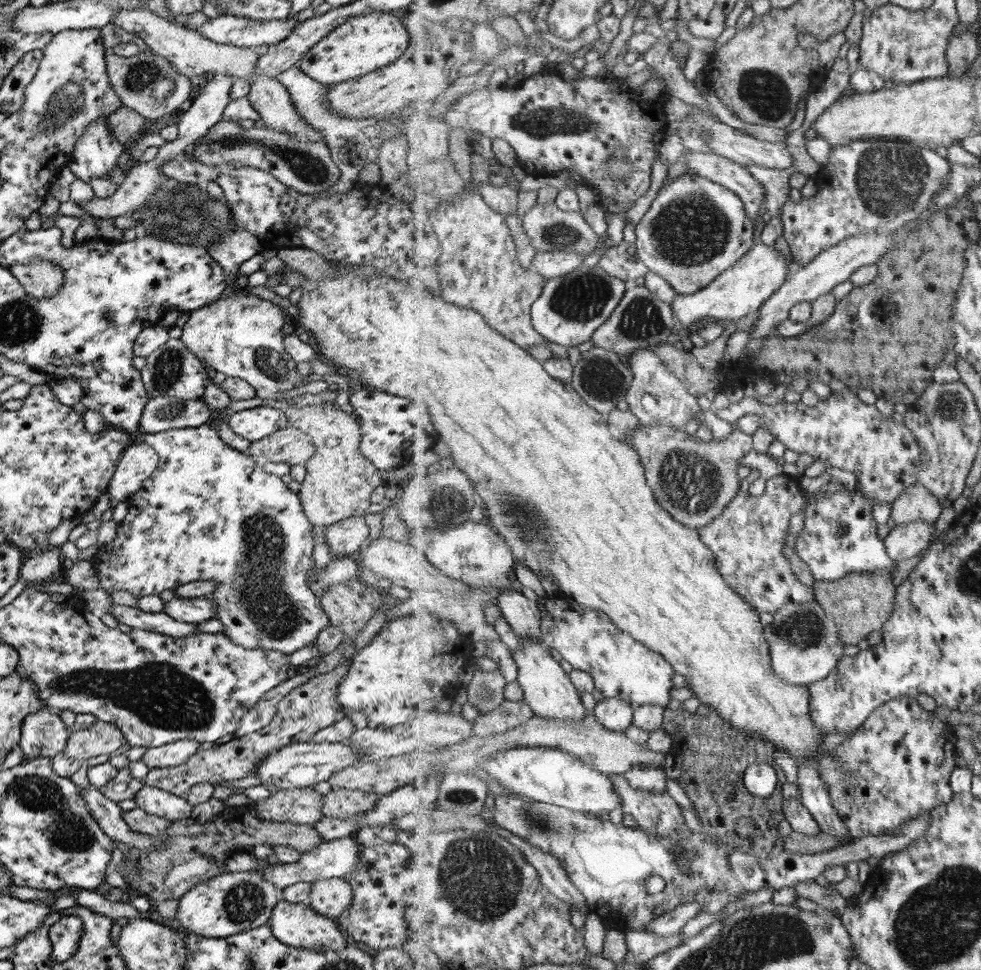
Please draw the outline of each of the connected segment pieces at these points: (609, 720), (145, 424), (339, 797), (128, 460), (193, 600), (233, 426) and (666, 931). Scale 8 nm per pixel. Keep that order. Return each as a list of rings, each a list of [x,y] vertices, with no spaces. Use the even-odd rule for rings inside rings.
[[[604,697],[593,712],[605,728],[616,733],[625,733],[634,724],[635,706],[619,697]]]
[[[156,396],[146,400],[139,416],[139,430],[159,433],[179,428],[203,425],[212,410],[201,398],[182,399],[174,396]]]
[[[332,788],[322,796],[321,812],[331,818],[354,818],[372,810],[377,800],[372,792]]]
[[[147,444],[127,446],[120,454],[107,485],[106,494],[113,503],[125,502],[151,476],[158,466],[157,454]]]
[[[173,597],[163,603],[161,612],[178,620],[198,624],[209,618],[214,618],[216,606],[210,598],[206,597]]]
[[[267,406],[239,410],[227,414],[227,418],[231,432],[250,442],[282,430],[287,424],[283,410]]]
[[[693,901],[672,912],[663,914],[663,916],[657,920],[653,920],[651,924],[645,927],[645,930],[649,934],[669,938],[679,935],[681,930],[687,926],[687,922],[693,920],[693,918],[697,918],[699,914],[701,914],[701,904],[697,904],[697,901]]]

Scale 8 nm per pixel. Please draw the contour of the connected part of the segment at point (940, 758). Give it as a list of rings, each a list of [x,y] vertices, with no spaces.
[[[916,698],[891,699],[877,708],[834,750],[834,762],[820,770],[832,805],[852,836],[857,839],[893,833],[933,807],[950,803],[955,796],[950,780],[957,768],[959,748],[955,744],[959,738],[955,726],[937,712],[923,710]]]

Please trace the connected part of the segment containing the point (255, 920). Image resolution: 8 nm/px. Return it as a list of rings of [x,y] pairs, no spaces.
[[[222,871],[217,876],[194,884],[178,899],[175,920],[192,934],[219,939],[268,923],[269,914],[279,900],[279,889],[257,871]]]

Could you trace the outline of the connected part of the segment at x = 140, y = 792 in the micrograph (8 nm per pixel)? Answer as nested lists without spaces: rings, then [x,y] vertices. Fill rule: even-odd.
[[[143,784],[132,796],[136,807],[147,814],[166,818],[169,822],[189,817],[192,806],[174,794]]]

